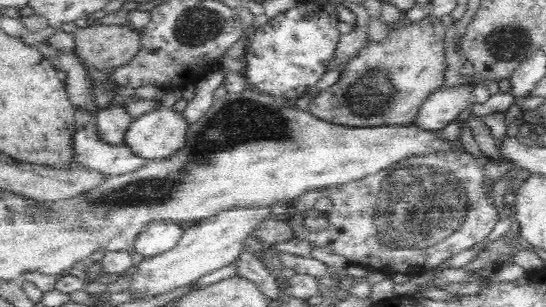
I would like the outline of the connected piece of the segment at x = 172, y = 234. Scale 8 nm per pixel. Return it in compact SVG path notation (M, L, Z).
M153 222L135 240L133 251L145 258L161 255L179 243L183 228L175 222Z

